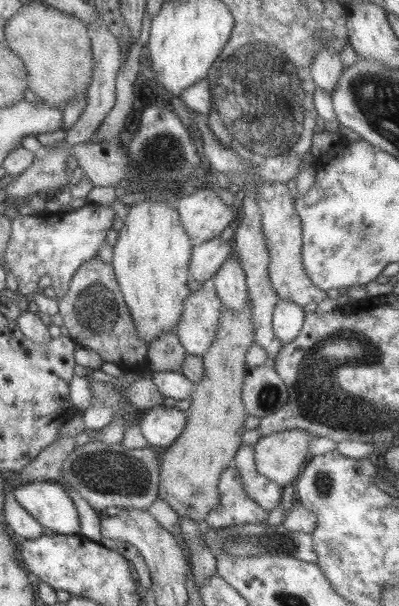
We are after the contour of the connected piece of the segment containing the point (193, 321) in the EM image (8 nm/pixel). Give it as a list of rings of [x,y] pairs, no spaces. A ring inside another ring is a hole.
[[[205,280],[198,290],[190,293],[182,308],[175,333],[186,354],[201,357],[215,339],[222,308],[213,280]]]

